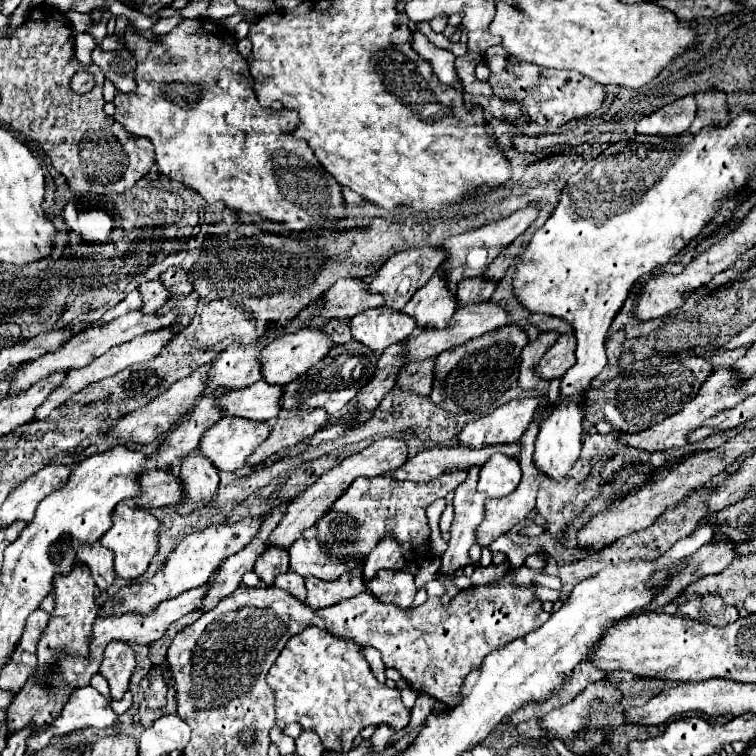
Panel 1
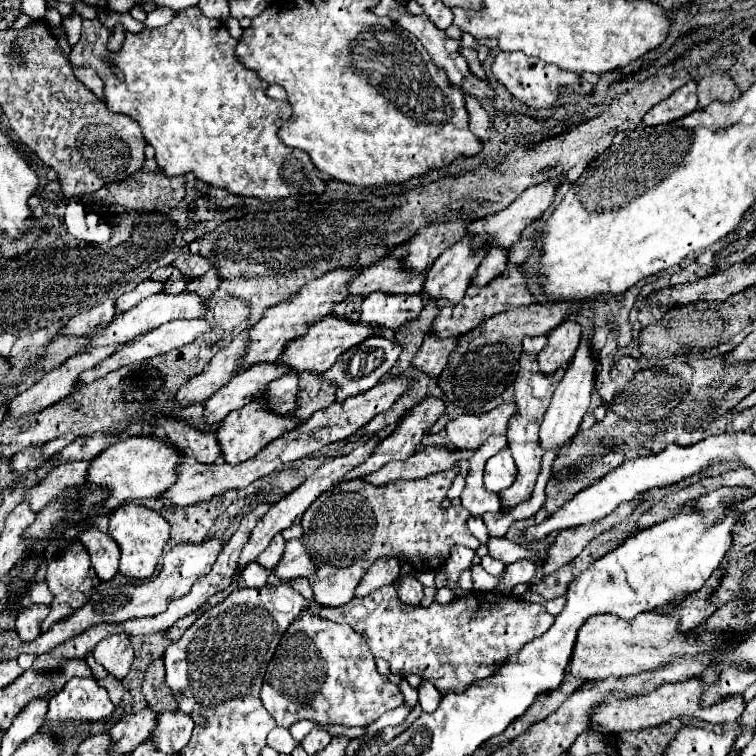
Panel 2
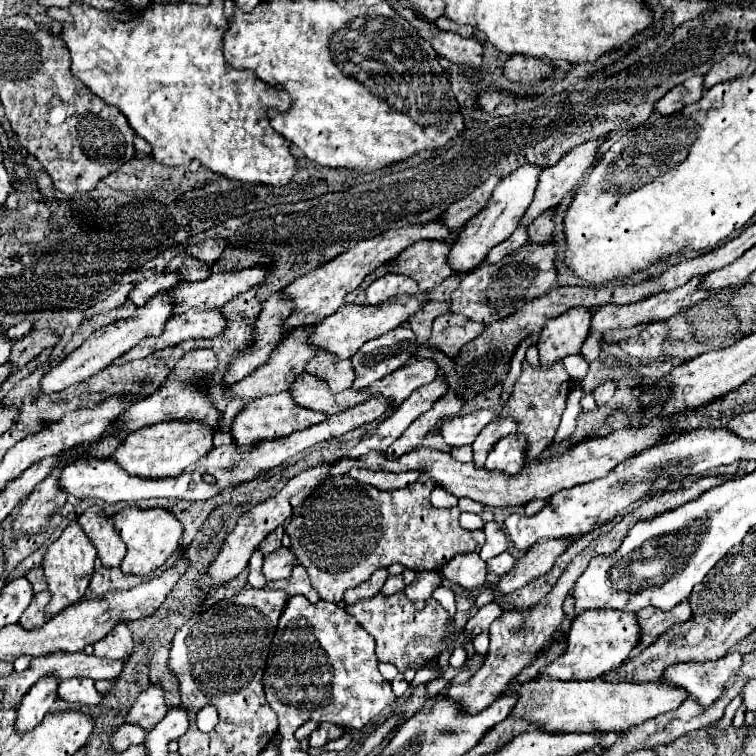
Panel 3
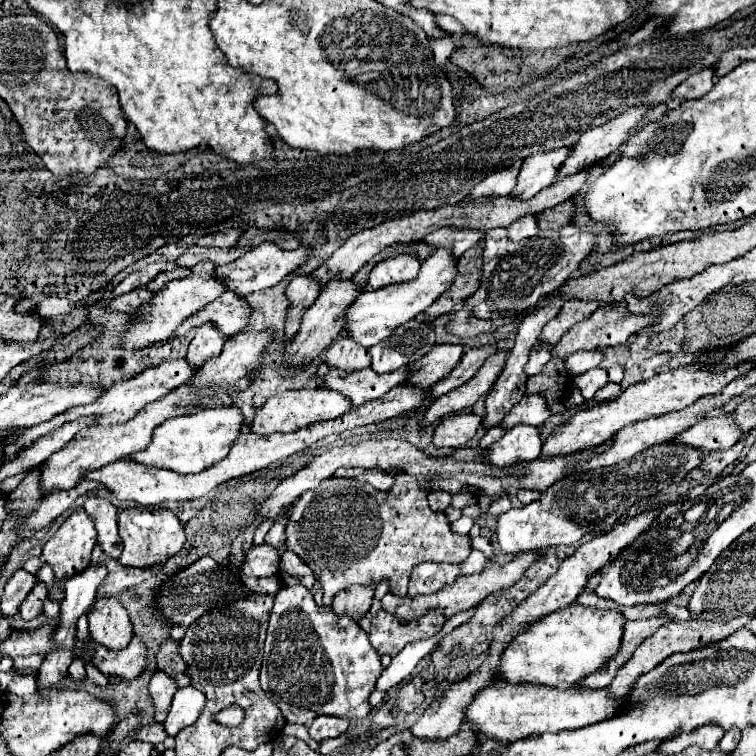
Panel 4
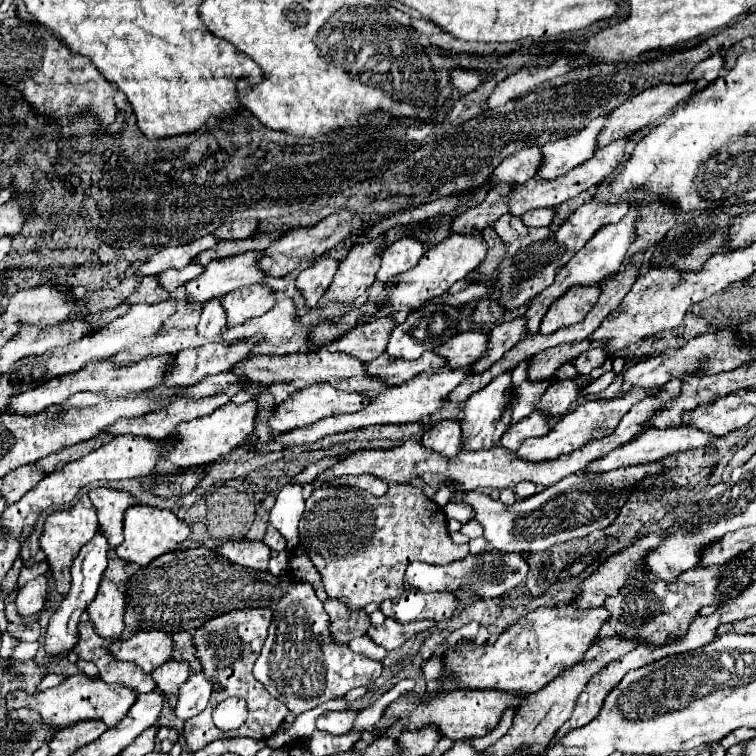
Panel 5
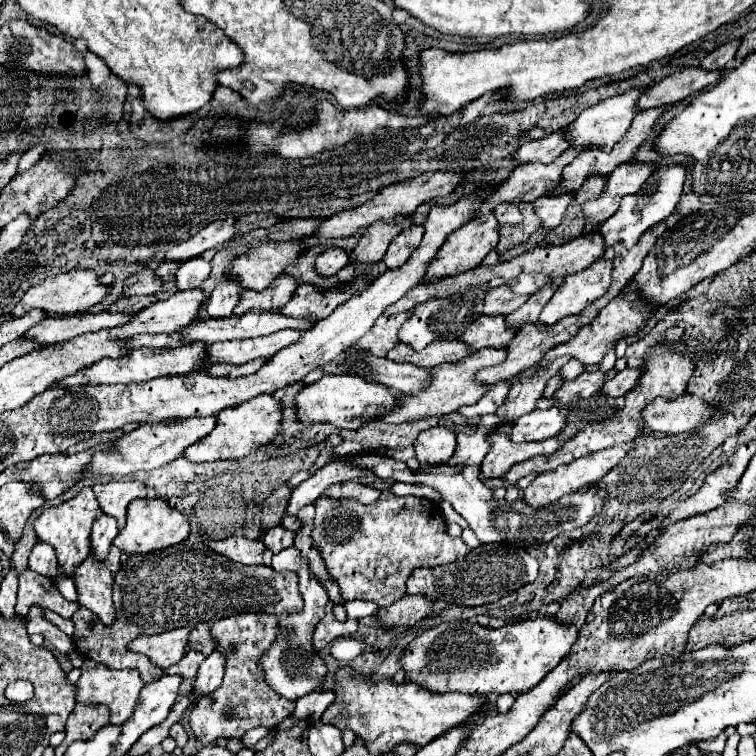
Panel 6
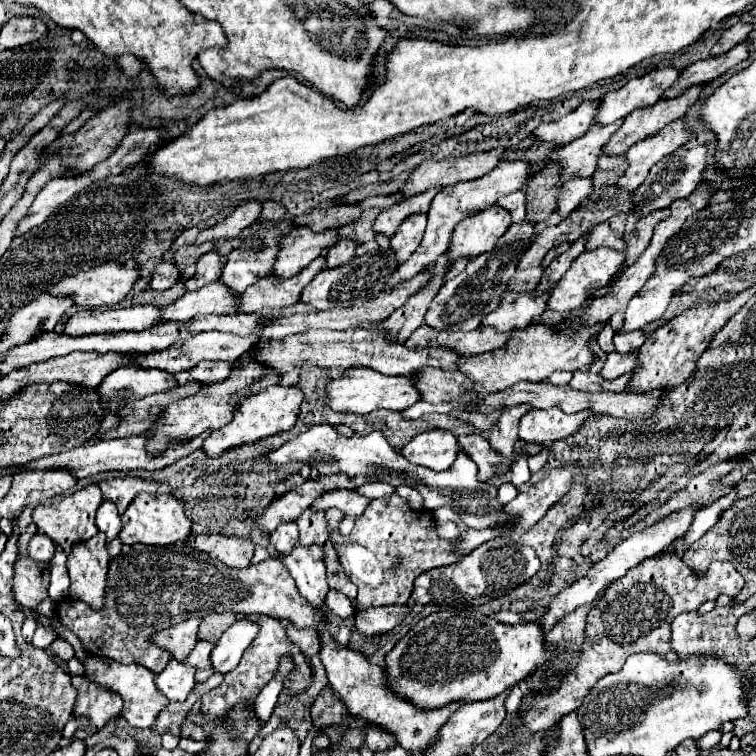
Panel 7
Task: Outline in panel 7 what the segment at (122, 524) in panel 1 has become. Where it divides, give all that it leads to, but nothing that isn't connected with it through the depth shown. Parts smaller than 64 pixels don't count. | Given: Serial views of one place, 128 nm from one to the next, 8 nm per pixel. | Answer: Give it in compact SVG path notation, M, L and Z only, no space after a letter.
M138 494L130 508L122 514L122 530L118 538L124 544L150 544L150 546L168 546L178 540L186 540L192 528L192 522L186 518L184 504L174 494Z

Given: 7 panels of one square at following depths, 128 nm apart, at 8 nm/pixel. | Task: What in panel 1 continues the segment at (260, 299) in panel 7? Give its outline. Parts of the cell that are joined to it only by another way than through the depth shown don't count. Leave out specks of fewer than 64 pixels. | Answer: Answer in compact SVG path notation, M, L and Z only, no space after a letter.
M168 326L168 328L162 328L162 330L156 330L156 332L148 332L148 334L142 334L142 336L136 336L134 340L130 340L130 342L124 342L124 344L120 344L120 346L116 346L116 348L112 348L110 352L106 352L104 356L100 356L100 358L96 358L92 364L88 364L88 366L84 366L84 368L80 368L80 370L76 370L76 372L68 372L68 376L66 376L66 380L64 380L64 384L60 386L60 388L56 388L50 396L48 396L48 400L36 410L36 416L34 416L34 420L42 420L42 418L46 418L54 408L58 408L60 404L64 404L72 394L76 394L76 392L80 392L84 386L88 386L88 384L92 384L92 382L98 382L98 380L102 380L102 378L108 378L108 376L114 376L114 374L118 374L120 370L124 370L124 368L128 368L128 366L132 366L132 364L138 364L138 362L148 362L148 360L152 360L152 358L156 358L174 338L176 338L176 328L174 326Z

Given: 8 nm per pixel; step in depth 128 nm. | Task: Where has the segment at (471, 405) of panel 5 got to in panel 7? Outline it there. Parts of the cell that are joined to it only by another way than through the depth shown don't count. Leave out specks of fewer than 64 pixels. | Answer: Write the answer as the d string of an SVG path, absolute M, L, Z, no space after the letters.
M318 424L318 426L312 426L308 428L306 432L298 434L296 438L284 442L280 448L276 450L268 450L264 454L264 458L268 462L274 462L274 464L288 464L288 462L306 462L310 466L314 466L322 476L330 476L330 474L346 474L346 476L356 476L356 474L362 474L362 476L374 476L374 482L388 482L392 486L400 486L400 484L406 484L406 486L412 486L416 488L424 502L426 502L426 510L434 510L434 508L440 508L440 506L450 506L452 510L456 510L460 516L462 516L462 522L470 528L476 528L476 530L484 530L488 526L496 526L500 522L500 516L498 516L498 510L502 504L498 504L498 498L496 498L496 490L490 486L490 484L484 484L476 478L476 464L464 454L464 452L458 452L458 458L456 462L444 470L444 472L436 472L436 470L430 470L430 468L424 468L424 466L414 466L410 464L402 454L398 454L394 448L390 448L390 444L386 442L386 438L380 434L380 432L370 432L366 436L362 434L352 434L350 438L348 436L342 436L336 432L336 428L328 426L328 424Z

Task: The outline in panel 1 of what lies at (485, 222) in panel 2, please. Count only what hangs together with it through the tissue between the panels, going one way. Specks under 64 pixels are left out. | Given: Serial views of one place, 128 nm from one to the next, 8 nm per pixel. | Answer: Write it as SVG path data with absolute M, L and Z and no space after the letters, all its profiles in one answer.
M522 208L522 210L516 210L514 214L510 214L508 218L502 218L502 220L496 220L496 222L490 222L490 224L484 224L476 230L470 230L470 232L464 232L464 234L458 234L458 236L450 236L446 238L440 246L444 246L444 252L448 254L446 262L444 262L444 270L446 270L446 276L448 276L448 282L458 282L462 278L468 278L468 276L476 276L476 274L482 274L490 262L504 250L508 248L508 244L512 244L520 234L524 234L524 230L536 220L540 208Z

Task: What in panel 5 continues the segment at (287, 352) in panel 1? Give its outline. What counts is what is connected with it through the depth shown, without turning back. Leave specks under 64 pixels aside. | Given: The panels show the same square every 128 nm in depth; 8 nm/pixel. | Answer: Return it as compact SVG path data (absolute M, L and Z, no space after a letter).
M472 232L472 236L450 234L436 246L428 248L424 252L424 256L420 258L420 264L416 264L416 268L394 278L396 286L392 288L392 292L386 298L386 306L390 308L390 314L400 324L410 312L418 310L426 300L432 300L434 296L448 292L452 284L464 280L466 274L474 272L480 266L480 262L484 260L486 252L488 252L488 244L486 244L482 232Z

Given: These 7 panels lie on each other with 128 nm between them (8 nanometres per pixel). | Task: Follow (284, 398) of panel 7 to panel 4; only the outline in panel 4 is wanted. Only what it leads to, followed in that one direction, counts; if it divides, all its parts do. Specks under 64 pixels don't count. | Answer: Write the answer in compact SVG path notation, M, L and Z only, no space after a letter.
M238 406L208 408L192 416L170 418L154 430L152 444L146 450L140 450L132 456L136 462L146 466L166 468L180 474L196 474L210 468L228 454L228 448L236 442L236 436L240 436L242 424L244 424L244 414Z

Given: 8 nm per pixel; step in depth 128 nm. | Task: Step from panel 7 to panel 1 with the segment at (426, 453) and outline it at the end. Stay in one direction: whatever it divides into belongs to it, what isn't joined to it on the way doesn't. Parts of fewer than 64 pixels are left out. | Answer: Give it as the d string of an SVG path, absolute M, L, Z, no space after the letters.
M540 398L508 402L496 408L492 414L468 422L458 434L458 442L468 448L518 442L518 438L524 434L524 428L528 428L528 424L532 422L540 402L542 402Z

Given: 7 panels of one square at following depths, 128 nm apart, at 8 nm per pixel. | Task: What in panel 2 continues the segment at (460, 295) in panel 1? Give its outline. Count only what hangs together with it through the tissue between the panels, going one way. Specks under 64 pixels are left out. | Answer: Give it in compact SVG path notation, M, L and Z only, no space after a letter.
M494 246L488 252L488 256L482 260L482 264L480 264L480 268L478 268L472 284L476 284L476 286L488 284L492 278L496 278L498 274L504 272L506 262L508 262L508 248L496 248Z

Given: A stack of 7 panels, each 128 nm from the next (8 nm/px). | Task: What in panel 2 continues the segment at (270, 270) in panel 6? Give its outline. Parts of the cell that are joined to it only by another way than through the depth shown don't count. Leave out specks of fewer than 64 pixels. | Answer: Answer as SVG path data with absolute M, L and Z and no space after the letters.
M112 344L110 348L92 348L92 352L78 352L76 356L68 358L60 368L44 374L34 386L30 386L26 392L18 394L10 404L8 412L12 416L24 416L44 410L50 404L56 404L58 400L64 400L64 396L72 394L76 388L80 372L86 372L100 364L100 360L106 360L124 344Z

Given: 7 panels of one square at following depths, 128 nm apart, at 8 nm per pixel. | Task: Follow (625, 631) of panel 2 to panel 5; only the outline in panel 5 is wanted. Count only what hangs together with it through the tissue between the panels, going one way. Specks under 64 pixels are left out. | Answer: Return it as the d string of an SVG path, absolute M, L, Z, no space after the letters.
M560 606L560 608L538 608L528 616L520 618L514 626L504 630L494 644L484 642L476 644L474 640L462 640L454 648L442 654L442 664L450 672L456 682L456 688L496 688L504 692L516 694L530 694L544 688L552 682L562 670L572 668L576 662L582 660L584 652L598 640L600 626L608 620L606 608L592 608L592 610L576 610L574 606Z

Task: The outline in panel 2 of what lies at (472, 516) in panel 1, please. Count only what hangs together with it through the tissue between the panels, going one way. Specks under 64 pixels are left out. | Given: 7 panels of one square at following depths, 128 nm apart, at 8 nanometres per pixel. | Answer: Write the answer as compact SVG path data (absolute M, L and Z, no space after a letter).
M490 436L480 448L470 456L470 470L466 476L466 488L462 492L462 506L470 510L472 516L482 516L484 512L500 512L500 498L494 492L488 492L482 482L484 464L490 456L508 446L506 436Z

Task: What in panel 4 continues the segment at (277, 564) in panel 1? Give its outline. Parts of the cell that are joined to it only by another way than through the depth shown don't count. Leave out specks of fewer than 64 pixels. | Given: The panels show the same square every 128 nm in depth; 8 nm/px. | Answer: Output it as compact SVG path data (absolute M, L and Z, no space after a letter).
M276 522L270 528L270 532L266 534L266 542L270 546L274 546L274 548L282 548L284 546L284 540L286 540L286 536L284 536L284 524L282 522Z

